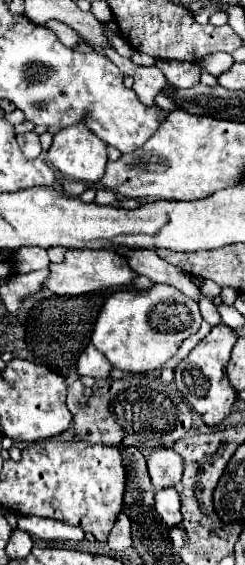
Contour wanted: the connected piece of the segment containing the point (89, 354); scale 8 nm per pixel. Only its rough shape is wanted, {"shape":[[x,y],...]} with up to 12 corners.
{"shape":[[87,345],[77,361],[79,375],[109,379],[105,355]]}

